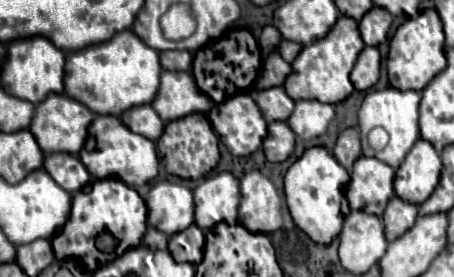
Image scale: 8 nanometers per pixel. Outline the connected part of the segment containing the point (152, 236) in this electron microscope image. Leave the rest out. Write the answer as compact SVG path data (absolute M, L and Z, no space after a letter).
M148 227L146 237L142 239L142 245L146 245L150 251L166 249L166 245L168 245L168 237L166 237L162 231L158 231L158 229L154 229L154 227Z

